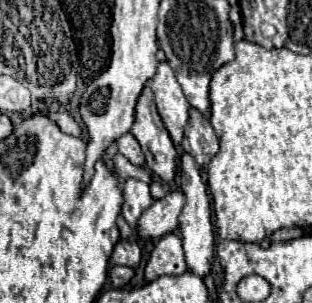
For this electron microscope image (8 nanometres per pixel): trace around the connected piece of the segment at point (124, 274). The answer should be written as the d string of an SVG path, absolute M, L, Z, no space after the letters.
M115 265L111 271L109 271L109 277L111 277L111 283L113 287L123 287L129 283L129 279L133 277L133 269L131 267L121 267L121 265Z

